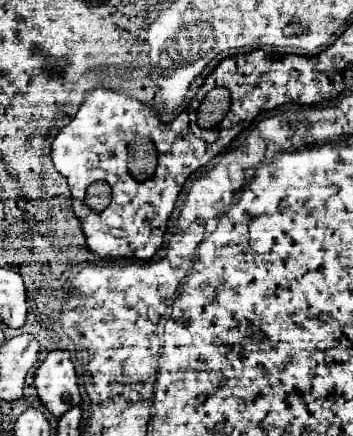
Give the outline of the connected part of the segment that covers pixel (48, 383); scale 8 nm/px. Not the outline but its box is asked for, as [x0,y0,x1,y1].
[34,350,80,418]

